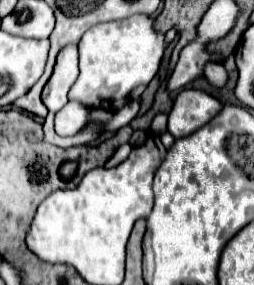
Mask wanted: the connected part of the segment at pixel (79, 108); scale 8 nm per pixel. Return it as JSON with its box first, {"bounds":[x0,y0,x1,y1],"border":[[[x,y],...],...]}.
{"bounds":[55,100,91,136],"border":[[[69,100],[65,108],[55,114],[55,132],[59,136],[75,136],[91,122],[91,108],[77,100]]]}

